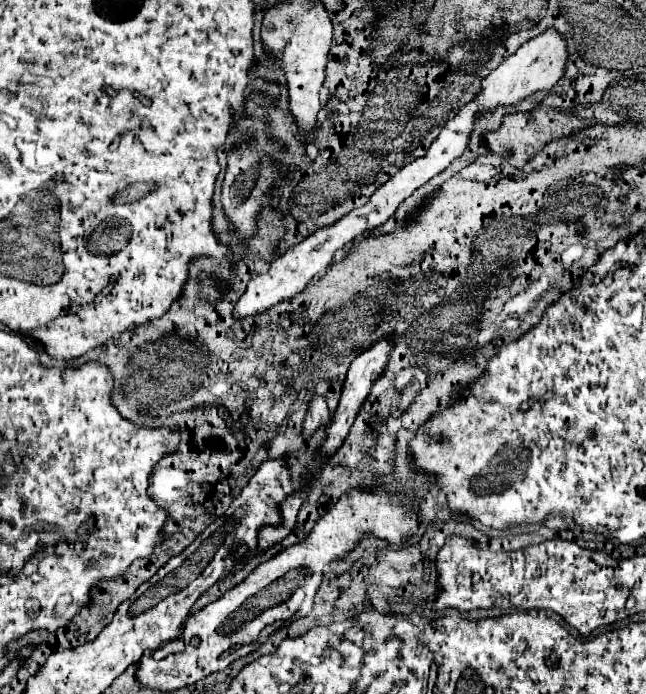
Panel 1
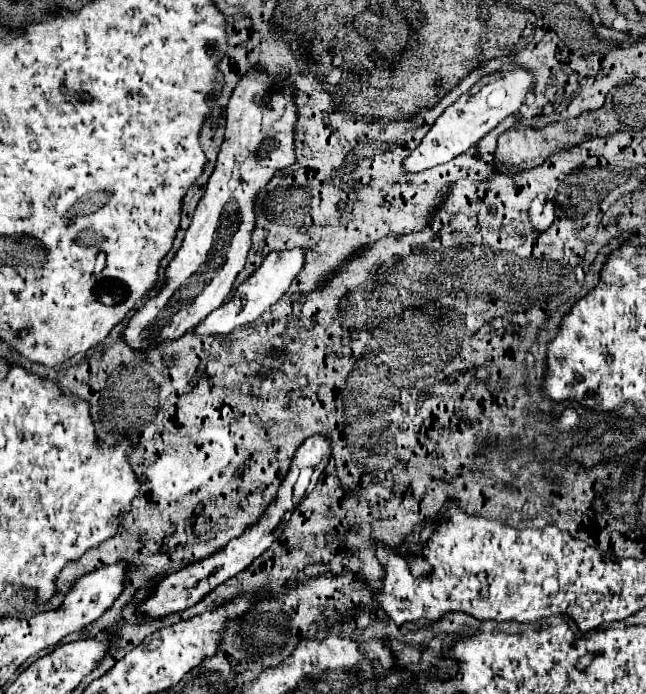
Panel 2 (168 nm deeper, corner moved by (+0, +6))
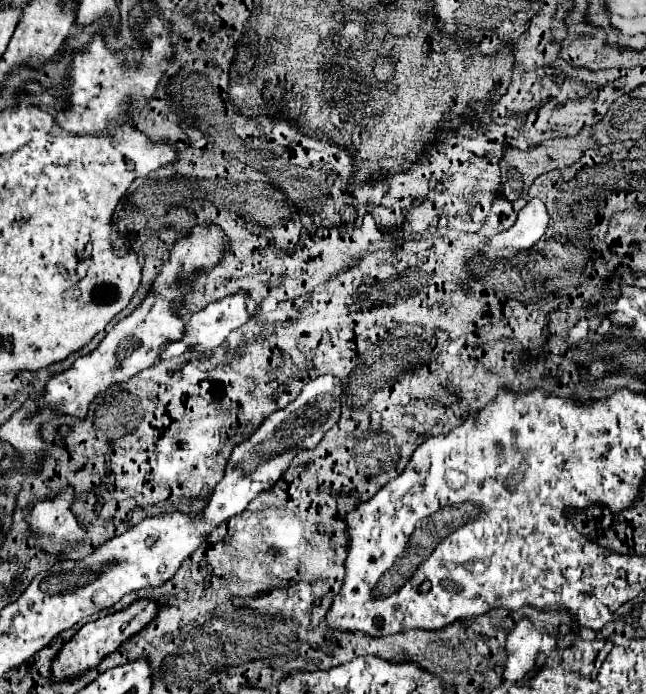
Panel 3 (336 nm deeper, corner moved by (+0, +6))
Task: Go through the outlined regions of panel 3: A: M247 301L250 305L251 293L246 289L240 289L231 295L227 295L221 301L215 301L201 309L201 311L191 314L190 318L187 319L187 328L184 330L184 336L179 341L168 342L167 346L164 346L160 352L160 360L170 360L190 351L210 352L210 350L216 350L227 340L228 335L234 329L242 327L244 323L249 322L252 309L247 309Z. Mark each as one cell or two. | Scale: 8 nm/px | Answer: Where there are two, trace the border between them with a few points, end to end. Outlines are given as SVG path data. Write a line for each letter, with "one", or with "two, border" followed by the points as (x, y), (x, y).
A: one

